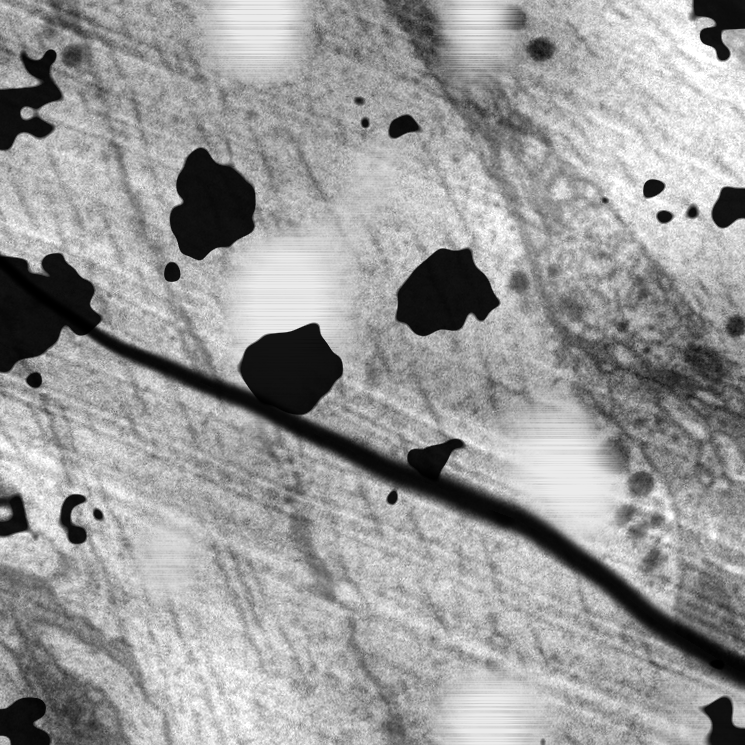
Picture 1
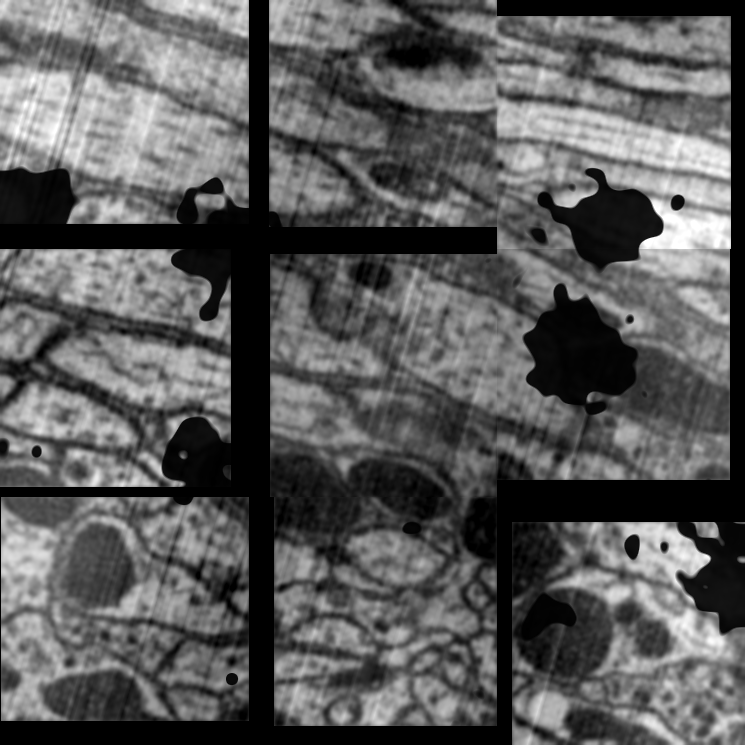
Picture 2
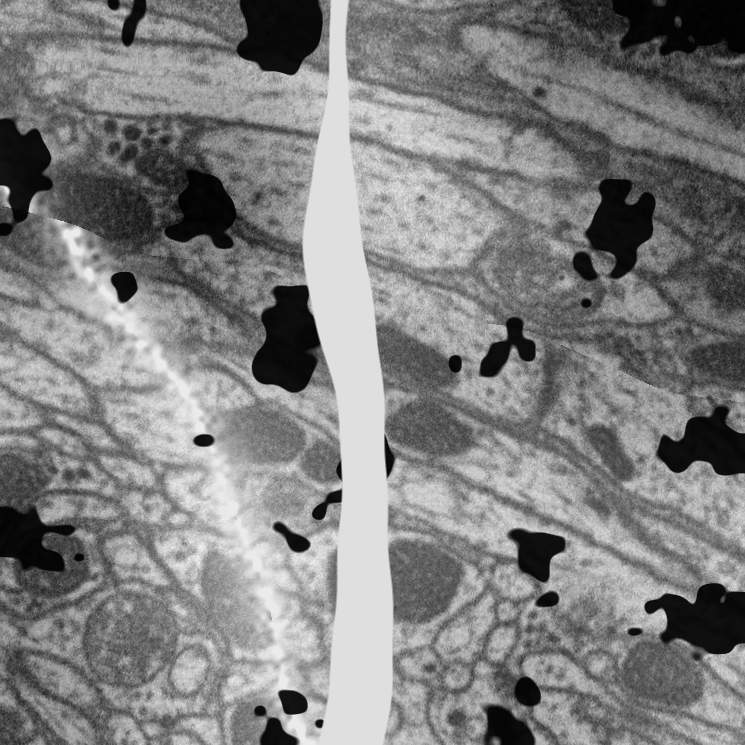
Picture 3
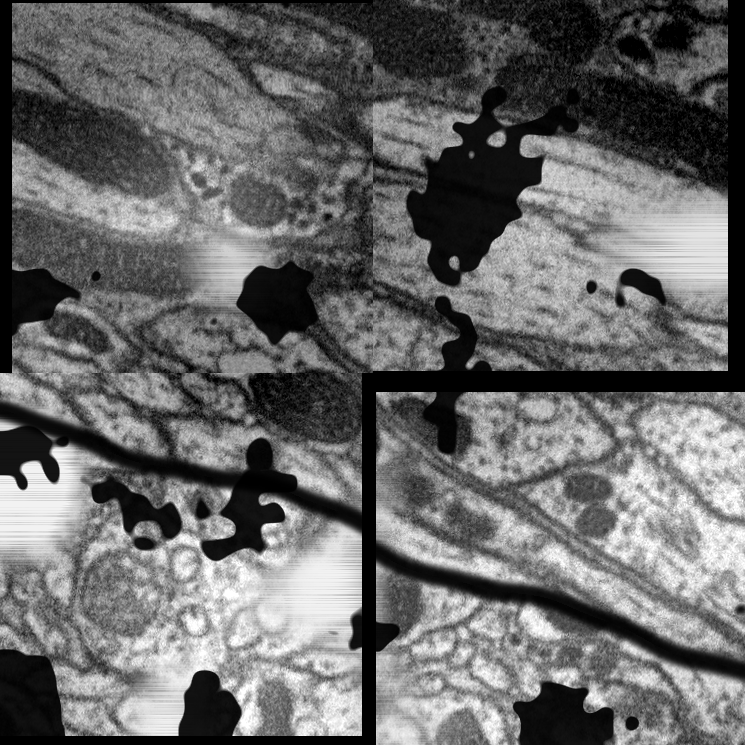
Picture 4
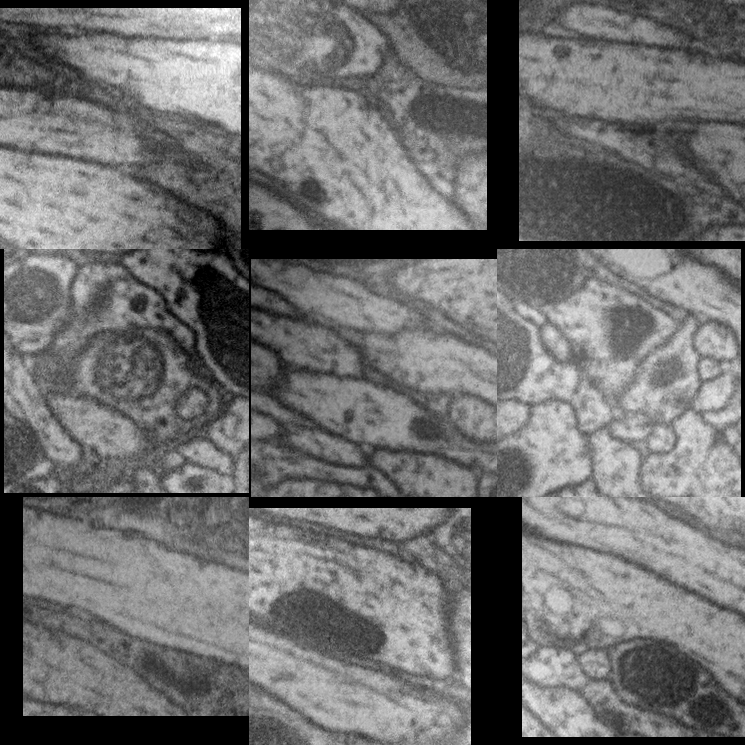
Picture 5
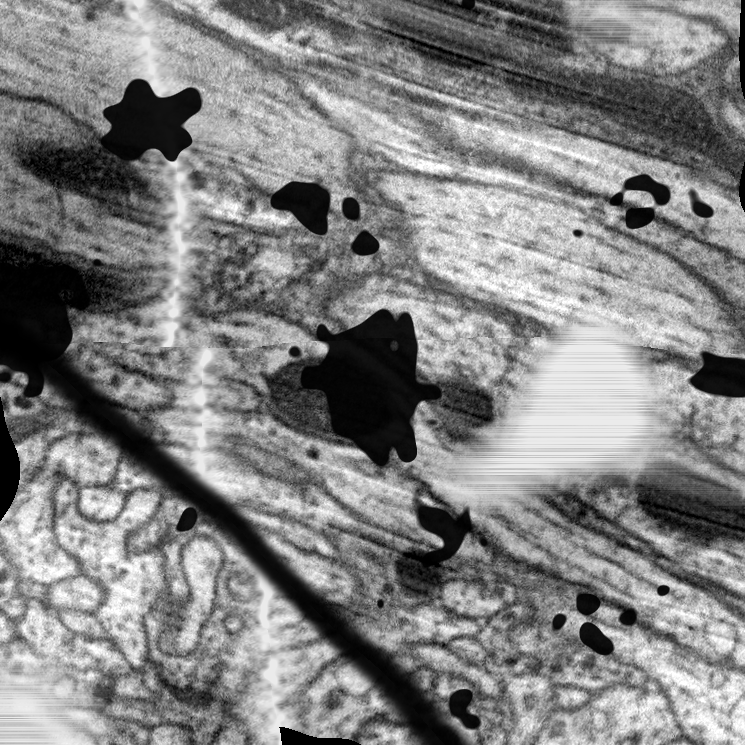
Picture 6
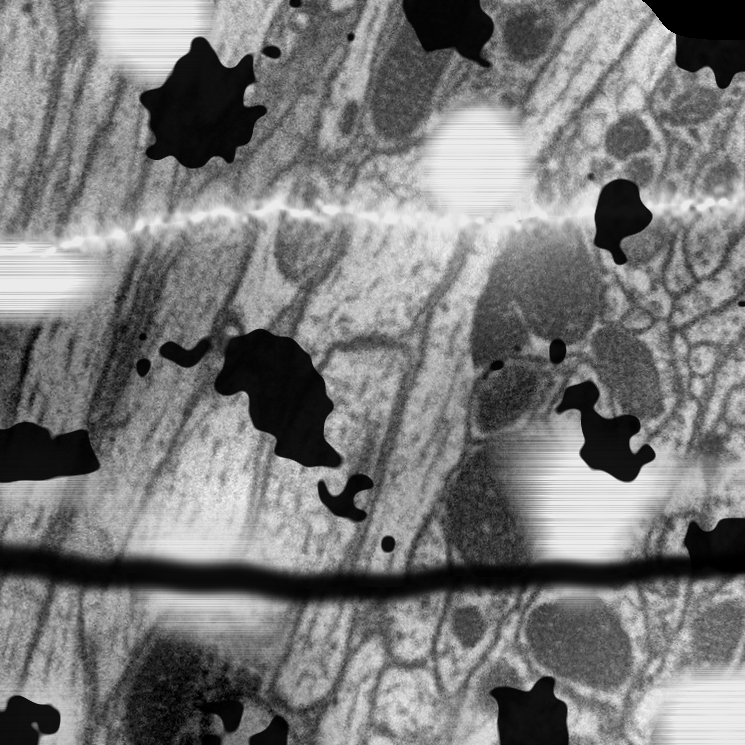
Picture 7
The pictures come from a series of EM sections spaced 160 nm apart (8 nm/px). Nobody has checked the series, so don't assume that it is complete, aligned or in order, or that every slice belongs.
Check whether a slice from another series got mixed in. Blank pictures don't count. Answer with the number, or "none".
1

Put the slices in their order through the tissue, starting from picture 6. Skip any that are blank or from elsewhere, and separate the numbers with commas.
6, 4, 3, 5, 7, 2

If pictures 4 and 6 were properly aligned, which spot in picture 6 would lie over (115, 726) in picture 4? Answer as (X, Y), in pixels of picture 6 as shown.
(159, 744)

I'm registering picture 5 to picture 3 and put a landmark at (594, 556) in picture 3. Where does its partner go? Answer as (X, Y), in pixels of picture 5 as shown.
(582, 555)

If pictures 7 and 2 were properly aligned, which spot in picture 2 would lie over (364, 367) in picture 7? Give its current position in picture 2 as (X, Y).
(417, 356)

